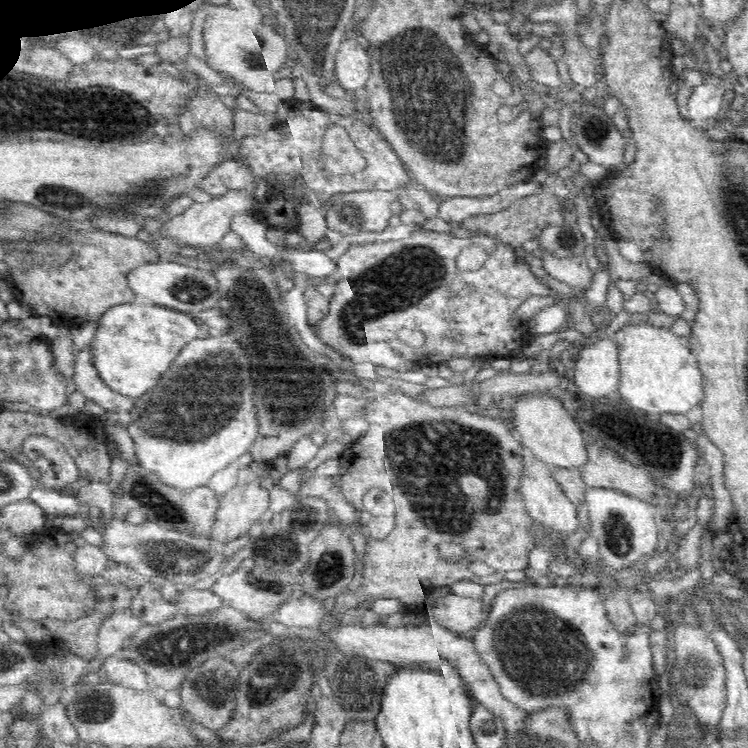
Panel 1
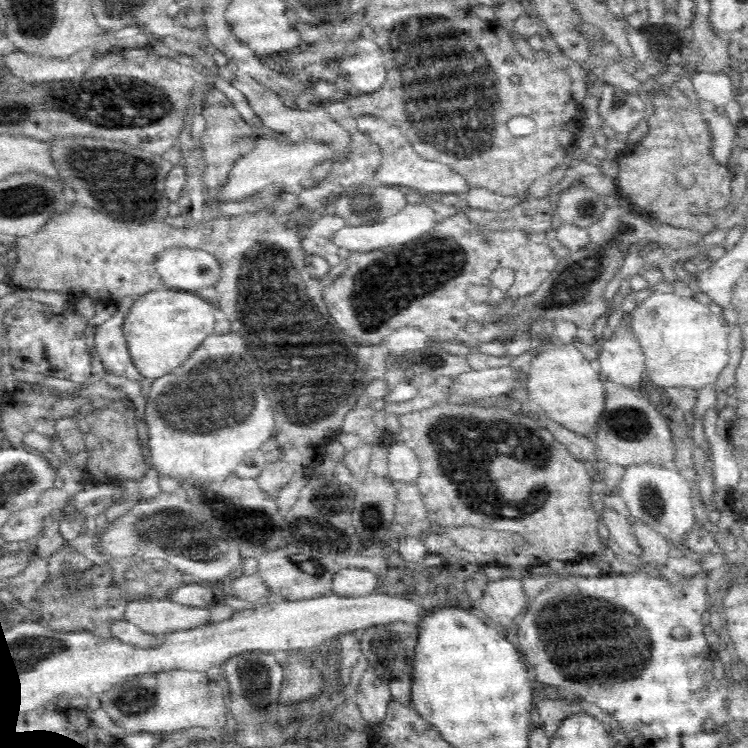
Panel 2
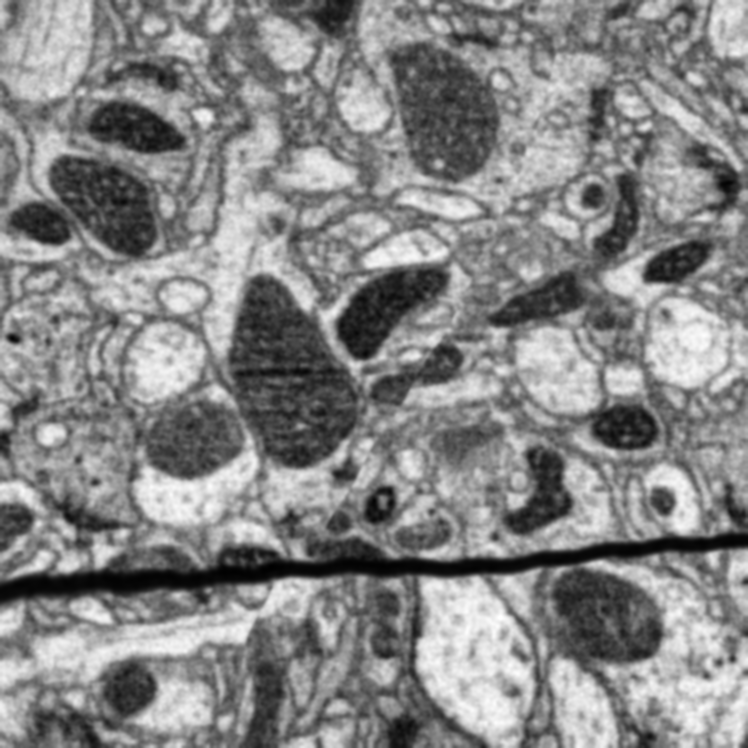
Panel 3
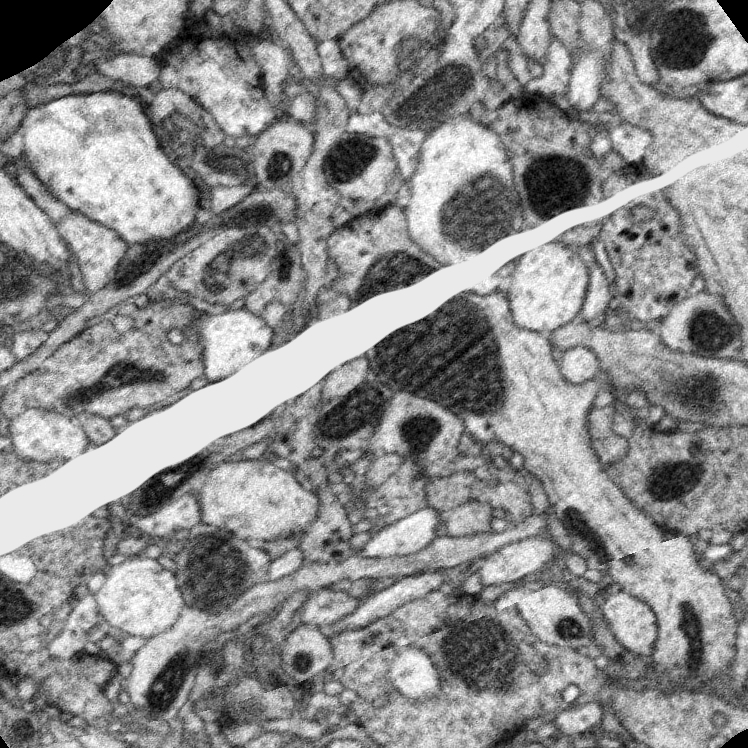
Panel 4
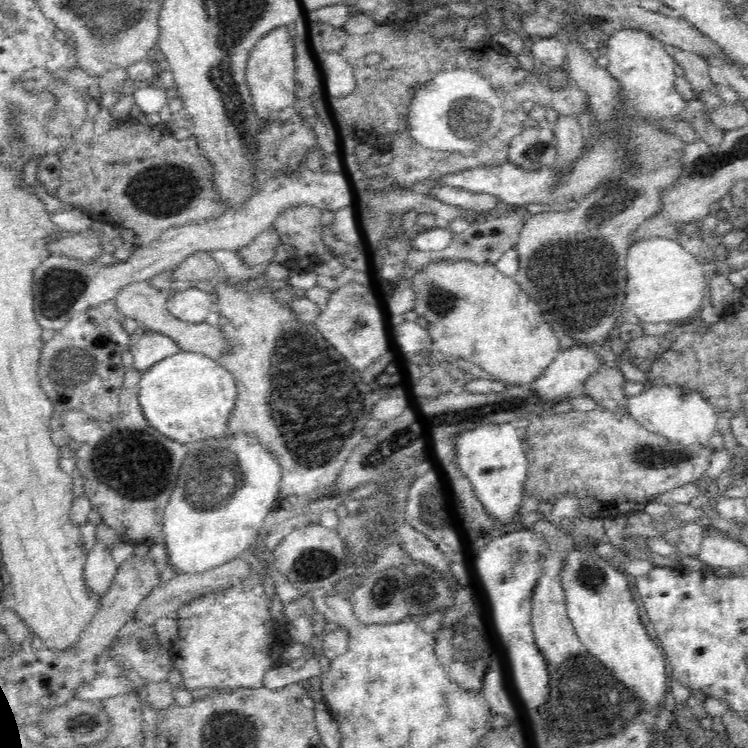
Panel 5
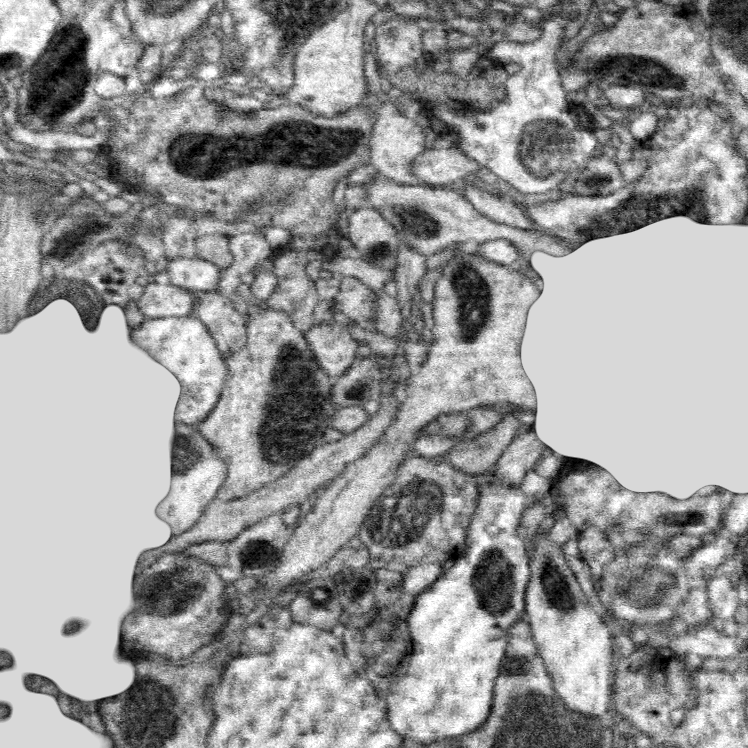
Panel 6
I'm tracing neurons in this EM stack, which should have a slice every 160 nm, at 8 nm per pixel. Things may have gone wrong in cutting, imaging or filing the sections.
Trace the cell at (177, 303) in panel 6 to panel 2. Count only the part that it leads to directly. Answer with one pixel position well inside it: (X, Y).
(110, 345)

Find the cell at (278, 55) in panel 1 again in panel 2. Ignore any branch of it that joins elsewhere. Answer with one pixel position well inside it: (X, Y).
(257, 15)

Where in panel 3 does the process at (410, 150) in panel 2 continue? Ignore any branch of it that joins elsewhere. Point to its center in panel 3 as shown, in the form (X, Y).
(454, 209)

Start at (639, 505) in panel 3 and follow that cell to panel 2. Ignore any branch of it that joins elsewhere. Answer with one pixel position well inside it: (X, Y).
(656, 547)

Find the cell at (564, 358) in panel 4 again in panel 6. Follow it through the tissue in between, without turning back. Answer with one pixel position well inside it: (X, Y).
(194, 275)

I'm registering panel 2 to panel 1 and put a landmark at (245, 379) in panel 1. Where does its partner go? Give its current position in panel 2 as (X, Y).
(266, 354)

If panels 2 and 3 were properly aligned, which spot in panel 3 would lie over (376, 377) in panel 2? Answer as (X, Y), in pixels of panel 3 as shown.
(371, 402)

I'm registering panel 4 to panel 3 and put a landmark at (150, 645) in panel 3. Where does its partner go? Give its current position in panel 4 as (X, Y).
(366, 5)

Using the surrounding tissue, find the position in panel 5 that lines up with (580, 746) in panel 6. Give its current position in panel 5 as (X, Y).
(637, 699)

